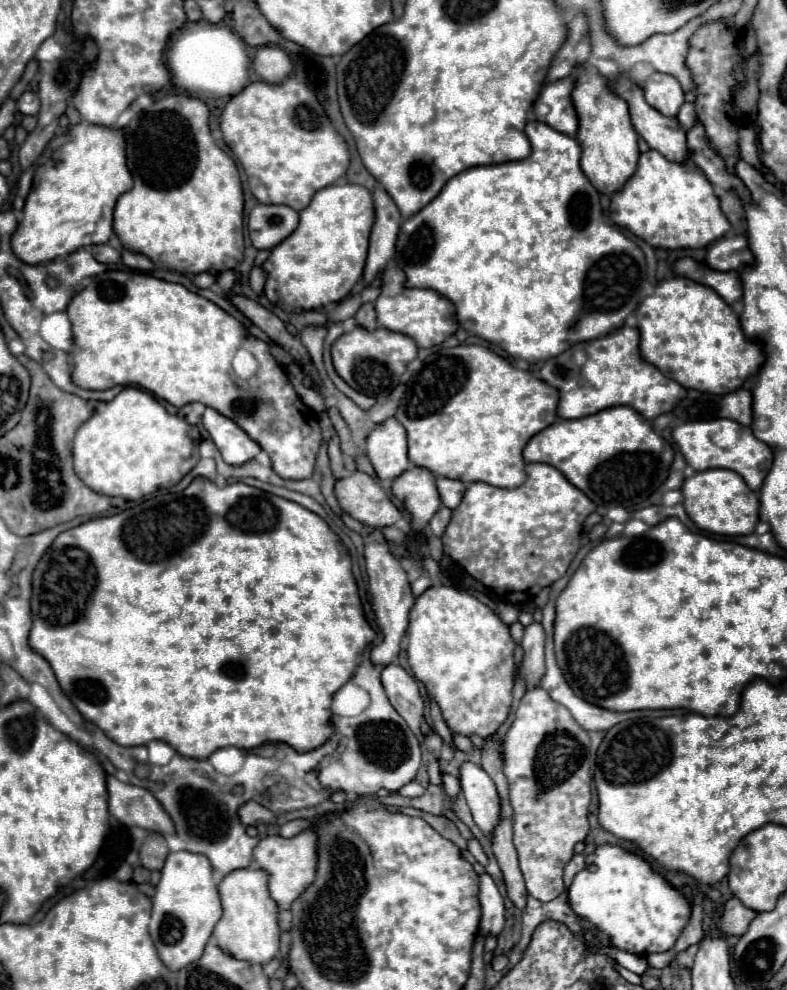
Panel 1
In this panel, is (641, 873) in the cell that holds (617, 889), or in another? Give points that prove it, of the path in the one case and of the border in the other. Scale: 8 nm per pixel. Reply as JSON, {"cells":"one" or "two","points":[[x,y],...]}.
{"cells":"one","points":[[628,882]]}

